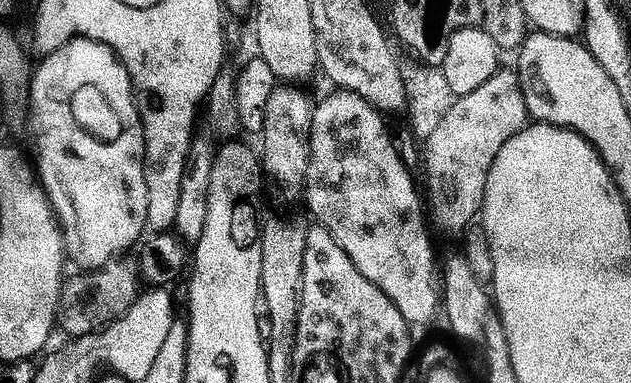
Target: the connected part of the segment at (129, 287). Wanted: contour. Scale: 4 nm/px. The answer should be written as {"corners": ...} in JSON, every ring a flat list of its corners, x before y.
{"corners":[[115,260,101,270,78,272,75,278,65,279,58,305,57,325,66,336,76,338,97,334,120,320,136,304,143,293,144,282,140,277,139,263,126,261]]}

